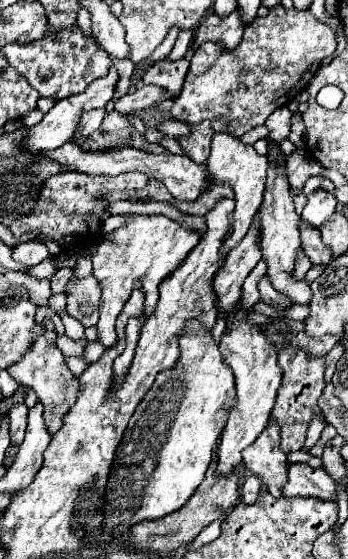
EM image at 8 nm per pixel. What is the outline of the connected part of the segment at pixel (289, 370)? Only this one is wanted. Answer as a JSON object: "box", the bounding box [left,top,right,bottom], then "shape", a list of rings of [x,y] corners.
{"box":[271,349,325,453],"shape":[[[287,349],[279,353],[279,367],[283,369],[283,381],[281,381],[279,395],[271,411],[271,417],[281,429],[281,451],[293,453],[293,451],[303,449],[305,433],[309,429],[313,415],[323,413],[317,401],[325,387],[325,381],[323,381],[325,367],[323,367],[323,359],[309,359],[305,351],[287,351]]]}

